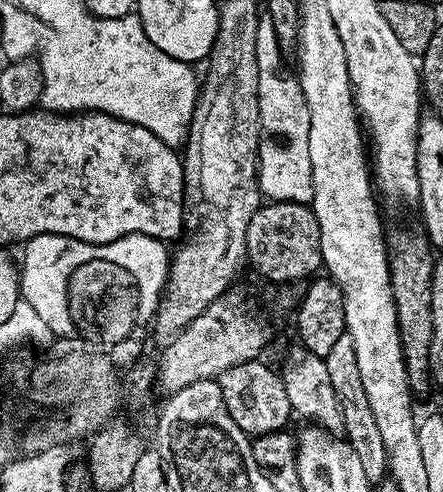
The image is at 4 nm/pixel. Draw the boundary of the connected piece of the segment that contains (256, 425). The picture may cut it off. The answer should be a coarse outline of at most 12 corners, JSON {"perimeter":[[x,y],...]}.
{"perimeter":[[257,359],[216,378],[250,438],[293,415],[283,377]]}

